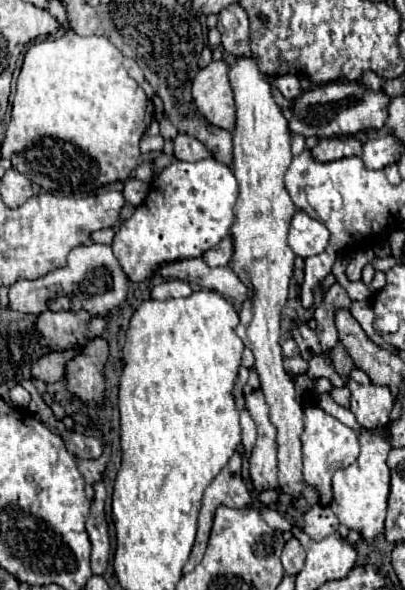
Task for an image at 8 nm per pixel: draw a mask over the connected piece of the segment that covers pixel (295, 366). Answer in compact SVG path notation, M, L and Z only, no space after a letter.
M285 357L283 361L285 361L285 371L287 371L291 377L301 375L301 373L305 373L305 371L307 371L307 361L305 361L305 359L301 359L301 357L293 357L293 359Z

